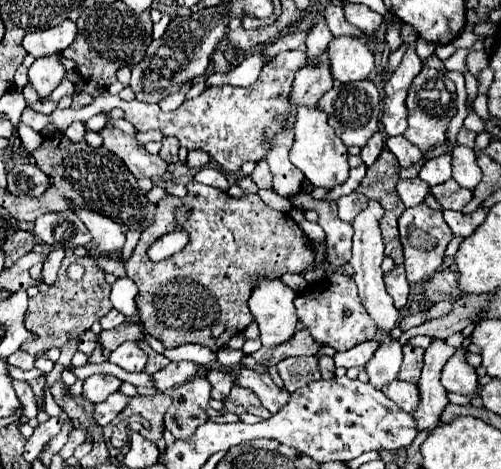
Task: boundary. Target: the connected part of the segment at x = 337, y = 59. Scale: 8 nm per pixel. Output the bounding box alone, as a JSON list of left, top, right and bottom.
[328,36,374,82]

